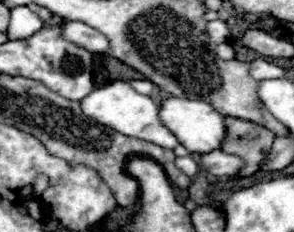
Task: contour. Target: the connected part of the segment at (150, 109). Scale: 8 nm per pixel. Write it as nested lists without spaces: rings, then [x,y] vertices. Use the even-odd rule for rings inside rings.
[[[114,81],[110,85],[94,89],[80,101],[80,105],[86,117],[92,117],[94,121],[108,125],[110,129],[116,129],[118,133],[150,141],[164,149],[174,149],[178,145],[178,139],[172,135],[172,131],[160,123],[160,105],[150,95],[136,93],[128,81]]]

